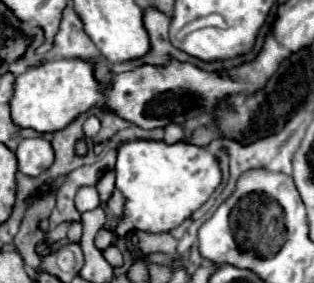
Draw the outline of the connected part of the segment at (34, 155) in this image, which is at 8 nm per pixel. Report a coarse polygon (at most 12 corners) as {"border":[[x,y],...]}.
{"border":[[44,138],[22,140],[16,148],[18,170],[42,174],[54,162]]}

